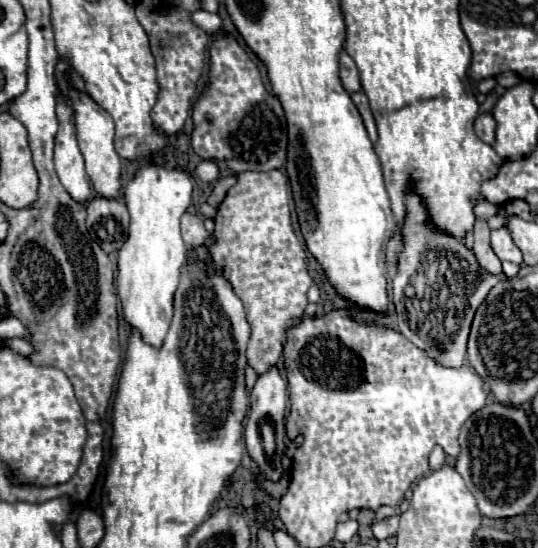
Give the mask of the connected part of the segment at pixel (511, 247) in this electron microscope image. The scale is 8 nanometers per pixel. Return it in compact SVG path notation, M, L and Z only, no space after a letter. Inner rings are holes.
M498 228L492 232L492 250L500 260L510 260L514 264L522 264L522 252L512 242L512 236L506 228Z

